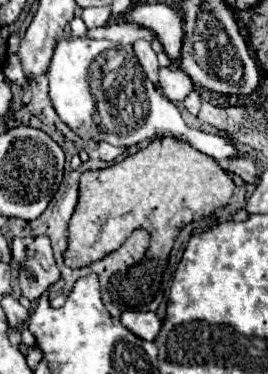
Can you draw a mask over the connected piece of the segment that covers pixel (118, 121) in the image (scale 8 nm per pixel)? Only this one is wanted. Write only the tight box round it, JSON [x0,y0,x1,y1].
[46,37,240,161]

